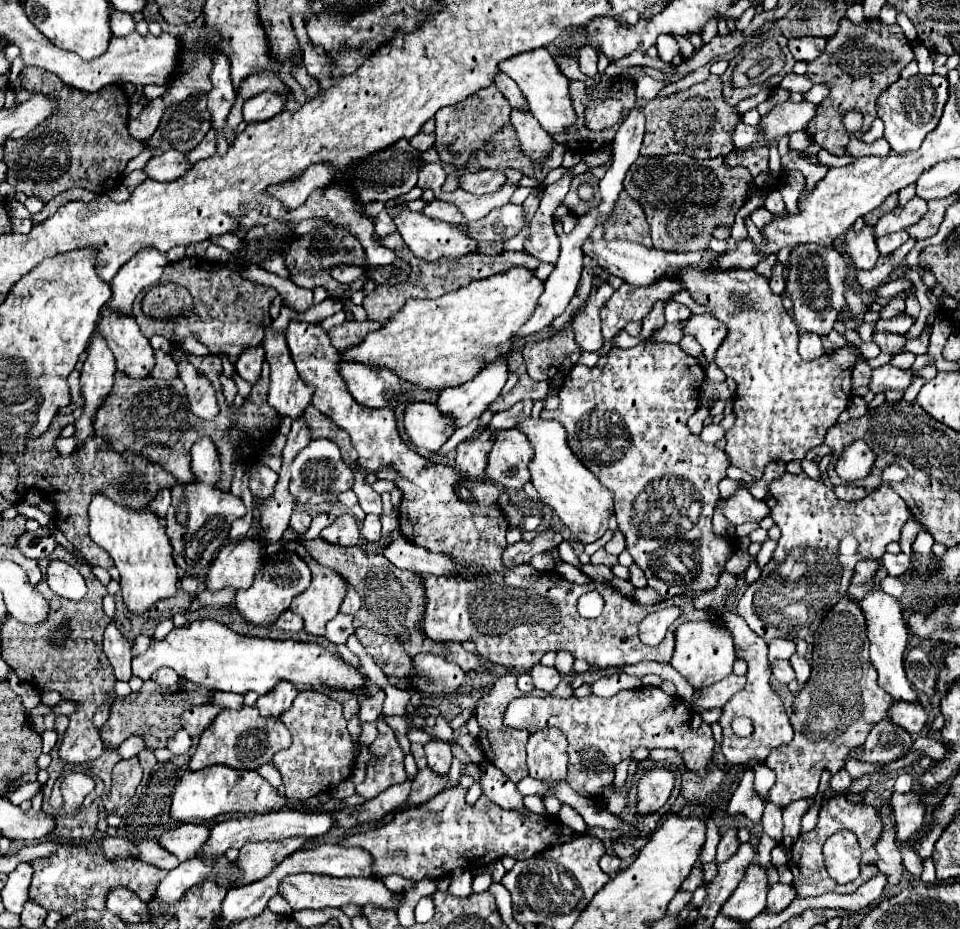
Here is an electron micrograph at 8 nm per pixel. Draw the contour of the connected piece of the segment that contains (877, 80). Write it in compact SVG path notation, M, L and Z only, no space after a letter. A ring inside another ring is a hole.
M844 17L838 25L838 31L826 41L826 49L820 55L820 59L808 63L806 77L814 85L816 83L826 83L830 87L828 97L818 105L818 115L814 115L814 119L806 125L806 131L808 131L810 139L816 141L826 151L830 151L832 155L844 155L844 147L850 141L850 139L842 139L842 137L848 135L848 131L844 131L844 121L842 121L844 111L858 109L864 115L862 129L860 129L860 133L864 133L876 117L876 99L878 99L878 95L890 83L894 83L900 77L902 69L912 59L914 59L912 45L904 37L904 33L898 25L884 25L878 19L866 19L864 23L854 25L854 23L850 23L850 19ZM862 63L876 65L874 73L862 75L862 77L852 77L850 73L844 71L844 65L862 65Z

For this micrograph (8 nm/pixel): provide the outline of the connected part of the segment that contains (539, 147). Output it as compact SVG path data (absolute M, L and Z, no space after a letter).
M512 107L510 123L518 131L518 139L520 139L520 145L524 149L524 153L534 163L540 165L542 159L546 159L550 155L550 149L554 149L552 137L546 135L546 131L542 131L540 123L528 111L518 111L518 109Z

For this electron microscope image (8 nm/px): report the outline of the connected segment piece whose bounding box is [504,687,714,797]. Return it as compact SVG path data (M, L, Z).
M660 687L618 691L610 699L602 699L596 695L588 695L584 699L524 695L520 699L514 699L504 713L506 727L526 729L530 733L544 727L558 727L564 731L570 755L566 779L570 787L584 797L600 795L602 787L614 781L612 767L614 763L624 759L624 749L676 749L684 757L686 767L704 777L708 773L706 765L714 757L714 737L708 723L702 723L698 729L692 729L690 719L692 715L688 707L678 697L666 695Z

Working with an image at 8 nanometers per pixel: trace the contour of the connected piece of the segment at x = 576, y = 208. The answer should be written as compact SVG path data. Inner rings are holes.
M572 181L572 189L570 189L570 193L564 197L562 205L566 205L570 213L574 213L574 215L582 217L582 215L586 213L586 209L596 207L596 205L598 205L598 201L596 201L596 197L594 197L594 201L582 201L582 199L576 195L576 191L578 191L578 189L576 189L576 181Z

